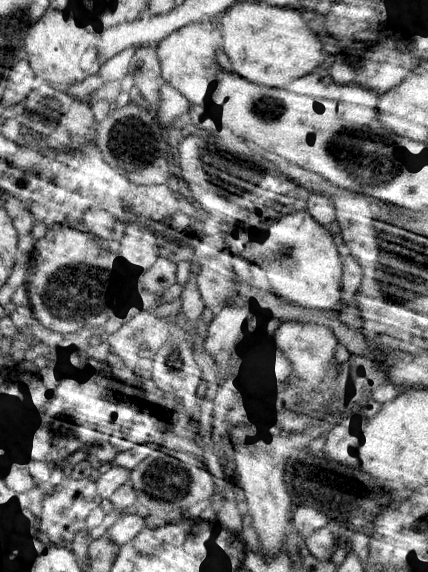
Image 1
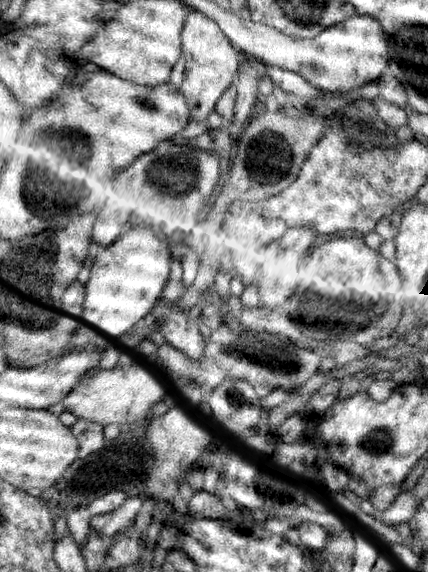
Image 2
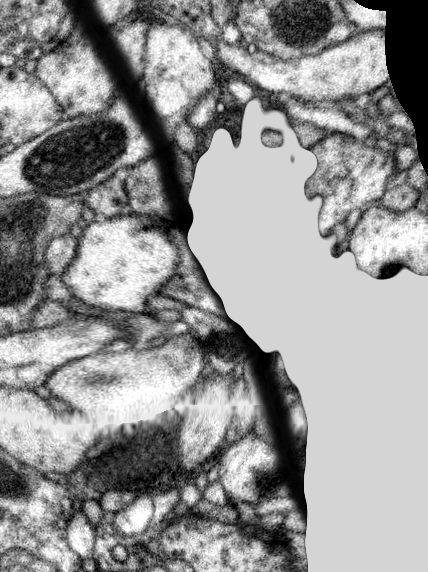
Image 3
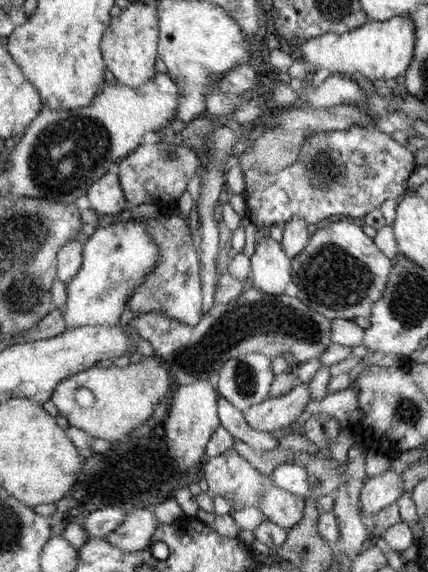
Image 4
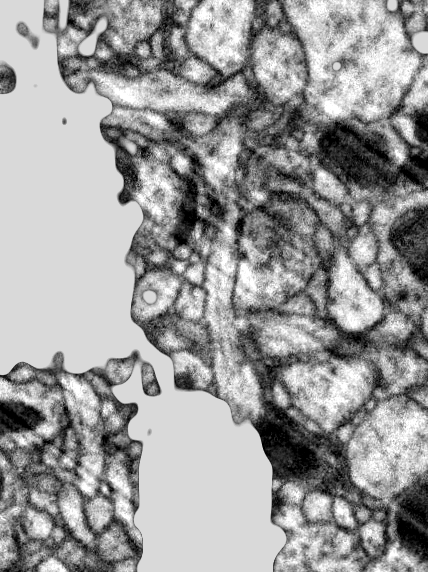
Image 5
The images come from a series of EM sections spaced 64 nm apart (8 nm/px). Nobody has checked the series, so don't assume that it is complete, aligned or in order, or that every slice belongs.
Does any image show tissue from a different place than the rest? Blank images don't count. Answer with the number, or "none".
none

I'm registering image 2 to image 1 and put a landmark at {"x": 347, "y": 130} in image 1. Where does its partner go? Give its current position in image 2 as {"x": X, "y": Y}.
{"x": 60, "y": 139}

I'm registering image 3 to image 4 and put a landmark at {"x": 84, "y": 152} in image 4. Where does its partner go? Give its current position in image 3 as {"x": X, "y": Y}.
{"x": 93, "y": 155}

